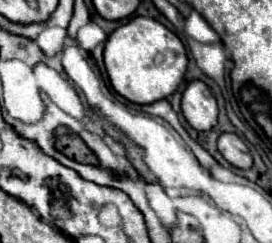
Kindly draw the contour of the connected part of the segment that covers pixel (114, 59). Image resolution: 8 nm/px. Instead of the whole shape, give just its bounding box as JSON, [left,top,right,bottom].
[104,17,188,105]

